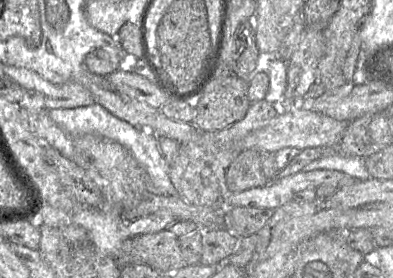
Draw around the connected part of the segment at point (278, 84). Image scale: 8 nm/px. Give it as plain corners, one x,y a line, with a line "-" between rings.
259,53
256,71
264,72
269,77
269,87
264,99
282,109
287,87
288,62
274,55

